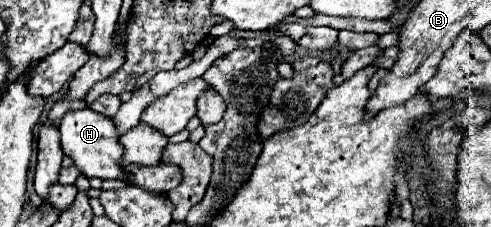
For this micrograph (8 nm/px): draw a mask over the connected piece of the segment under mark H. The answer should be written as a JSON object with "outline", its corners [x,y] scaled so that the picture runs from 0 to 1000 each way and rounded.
{"outline":[[[169,476],[169,485],[153,485],[153,493],[136,493],[136,511],[128,520],[128,546],[120,555],[124,581],[124,634],[128,634],[128,670],[136,687],[145,687],[153,705],[153,731],[177,775],[177,784],[238,784],[238,793],[263,793],[267,758],[259,758],[242,714],[251,696],[251,634],[242,626],[242,590],[238,590],[238,555],[230,537],[230,520],[198,502],[185,476]]]}

